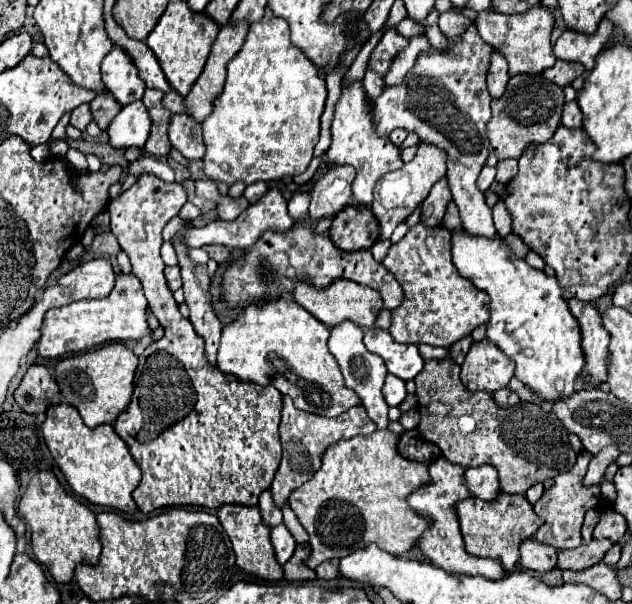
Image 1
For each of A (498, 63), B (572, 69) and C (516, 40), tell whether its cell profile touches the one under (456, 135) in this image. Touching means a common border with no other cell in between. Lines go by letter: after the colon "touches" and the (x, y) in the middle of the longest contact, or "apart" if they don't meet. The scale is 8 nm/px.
A: touches (486, 75)
B: apart
C: touches (481, 37)

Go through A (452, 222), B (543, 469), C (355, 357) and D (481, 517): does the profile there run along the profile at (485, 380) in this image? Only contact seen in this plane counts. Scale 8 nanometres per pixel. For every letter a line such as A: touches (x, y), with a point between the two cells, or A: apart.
A: apart
B: touches (469, 388)
C: apart
D: apart

